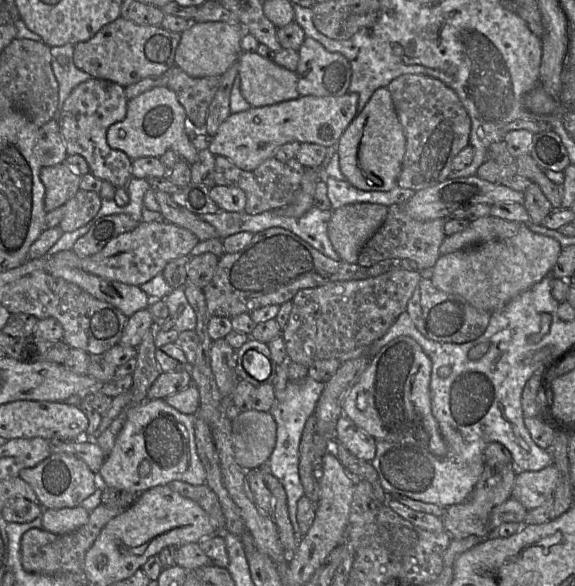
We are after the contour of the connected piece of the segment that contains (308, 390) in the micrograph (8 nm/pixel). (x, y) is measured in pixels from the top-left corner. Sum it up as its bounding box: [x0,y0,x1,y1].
[266,376,324,539]

